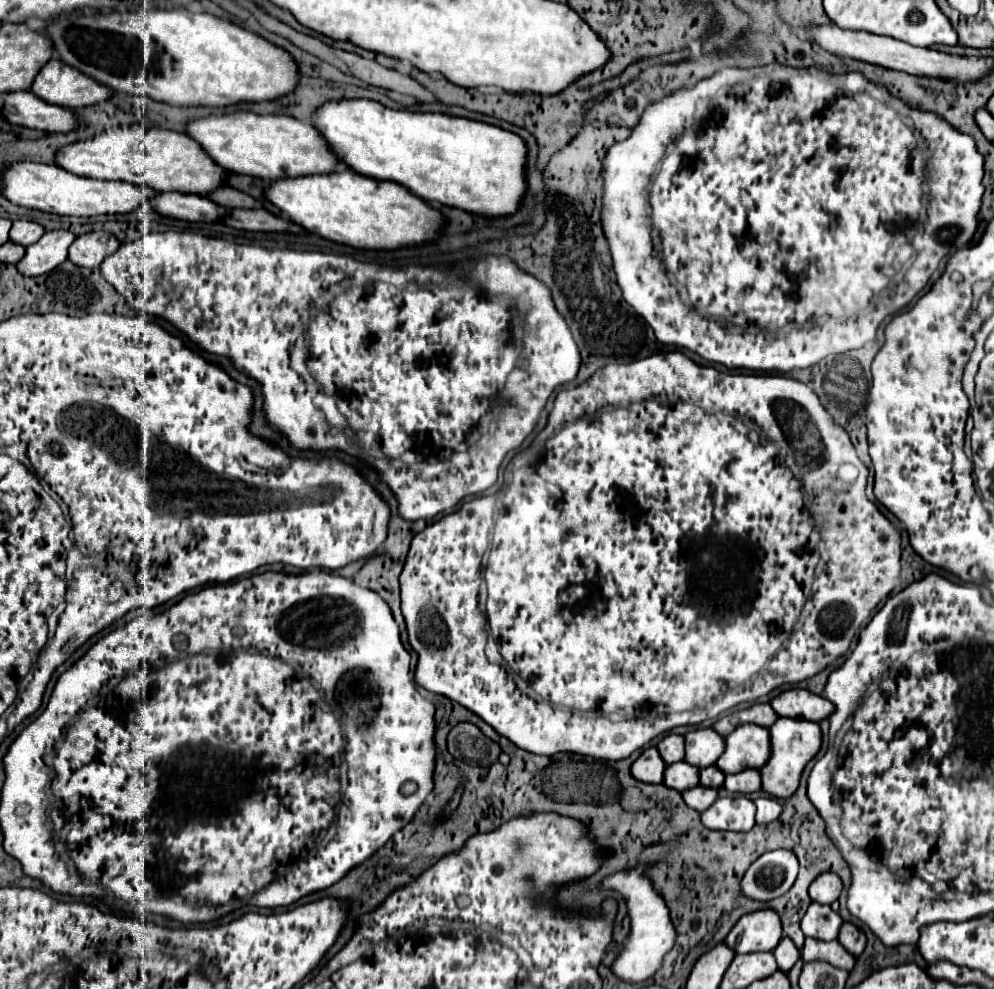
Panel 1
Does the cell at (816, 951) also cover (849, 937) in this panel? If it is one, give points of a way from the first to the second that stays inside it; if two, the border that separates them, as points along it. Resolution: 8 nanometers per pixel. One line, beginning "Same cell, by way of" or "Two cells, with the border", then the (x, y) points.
Two cells, with the border (836, 941), (839, 941), (849, 954), (856, 957)

